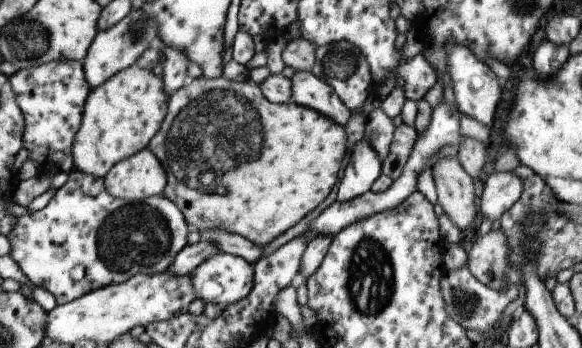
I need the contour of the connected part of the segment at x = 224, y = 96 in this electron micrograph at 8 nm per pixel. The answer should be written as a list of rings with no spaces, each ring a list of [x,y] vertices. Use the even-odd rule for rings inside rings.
[[[203,76],[190,78],[168,96],[166,103],[168,107],[163,122],[146,147],[156,154],[164,167],[166,185],[162,194],[179,209],[189,228],[200,234],[223,229],[263,247],[323,202],[331,187],[338,182],[343,167],[341,158],[347,149],[343,127],[312,108],[293,102],[269,102],[261,94],[259,85],[249,78],[240,82],[221,76],[215,80]]]

